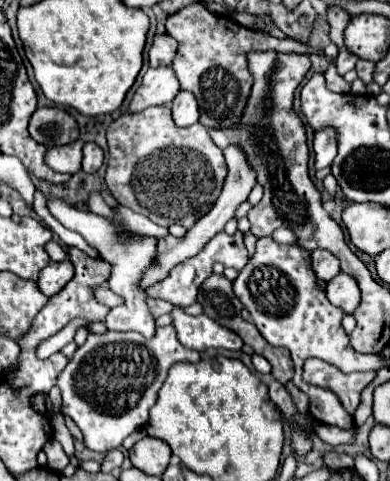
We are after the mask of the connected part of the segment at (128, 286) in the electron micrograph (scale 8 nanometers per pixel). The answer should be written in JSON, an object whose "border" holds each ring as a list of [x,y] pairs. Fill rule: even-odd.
{"border":[[[56,195],[46,197],[46,207],[62,225],[66,225],[66,229],[78,231],[90,243],[90,247],[94,247],[100,253],[100,257],[110,263],[112,273],[108,279],[108,287],[114,293],[118,293],[124,299],[124,303],[110,309],[110,313],[106,315],[104,323],[106,323],[108,331],[138,331],[144,337],[152,337],[156,331],[156,325],[154,325],[154,317],[150,315],[150,309],[146,307],[146,291],[140,287],[140,279],[156,263],[158,239],[128,233],[126,229],[112,223],[110,219],[100,217],[86,209],[78,209],[76,205],[70,205],[68,201],[64,201],[62,197],[56,197]]]}

